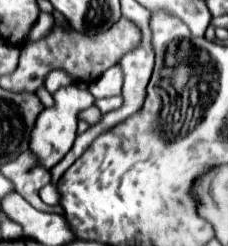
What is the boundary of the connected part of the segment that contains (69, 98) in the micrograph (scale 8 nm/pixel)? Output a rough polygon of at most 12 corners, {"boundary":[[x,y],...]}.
{"boundary":[[62,87],[30,135],[30,149],[52,169],[76,139],[88,90]]}

